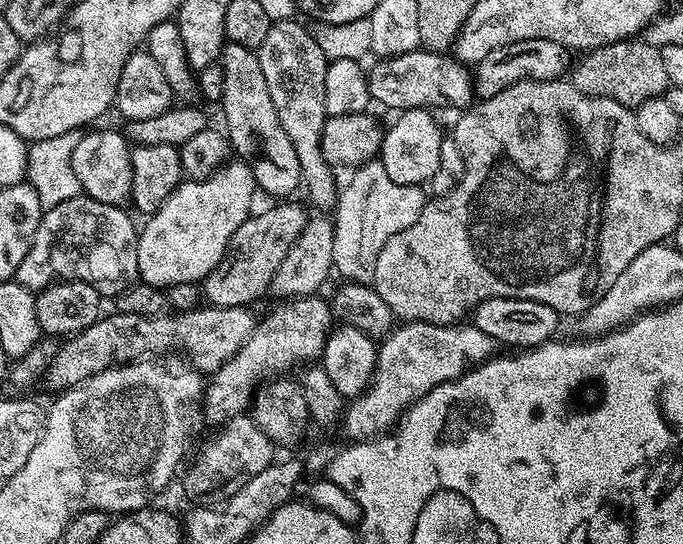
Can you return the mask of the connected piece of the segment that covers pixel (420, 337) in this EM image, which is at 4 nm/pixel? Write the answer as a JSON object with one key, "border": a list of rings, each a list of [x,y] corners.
{"border":[[[414,320],[394,327],[379,341],[376,363],[364,391],[343,409],[342,424],[344,420],[347,439],[359,442],[389,431],[415,400],[434,390],[434,386],[483,364],[497,348],[490,334],[482,334],[471,322],[427,324]]]}

